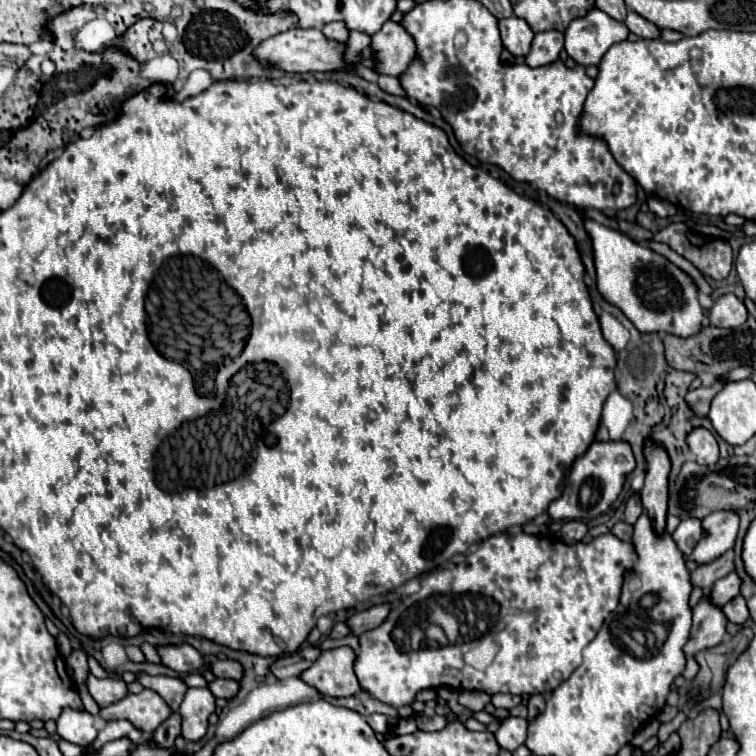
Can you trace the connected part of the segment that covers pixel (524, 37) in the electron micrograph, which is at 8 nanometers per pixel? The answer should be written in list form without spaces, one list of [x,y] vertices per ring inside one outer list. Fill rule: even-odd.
[[[517,17],[501,19],[499,29],[501,29],[503,45],[511,55],[515,55],[515,57],[527,57],[529,55],[535,33],[531,31],[531,27],[523,19],[517,19]]]

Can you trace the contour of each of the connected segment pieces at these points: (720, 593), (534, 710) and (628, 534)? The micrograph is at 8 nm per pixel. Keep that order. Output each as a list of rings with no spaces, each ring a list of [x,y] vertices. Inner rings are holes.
[[[733,571],[725,579],[719,579],[711,589],[711,599],[715,605],[725,605],[741,593],[741,577]]]
[[[533,695],[531,699],[529,699],[529,721],[533,721],[539,713],[543,713],[543,709],[545,709],[545,699],[543,699],[543,695]]]
[[[619,521],[619,523],[611,529],[611,533],[613,533],[615,537],[623,539],[623,541],[631,541],[631,537],[633,537],[633,525],[629,525],[629,523],[625,523],[625,521]]]

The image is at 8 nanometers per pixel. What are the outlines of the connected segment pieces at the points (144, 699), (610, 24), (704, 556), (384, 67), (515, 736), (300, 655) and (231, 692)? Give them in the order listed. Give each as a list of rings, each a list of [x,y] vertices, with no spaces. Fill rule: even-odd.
[[[143,689],[139,695],[127,695],[123,701],[101,709],[101,717],[105,721],[127,719],[145,733],[157,729],[169,715],[171,707],[167,705],[167,701],[151,689]]]
[[[591,9],[589,15],[575,19],[565,31],[565,51],[583,67],[599,65],[607,49],[625,41],[627,35],[625,23],[609,19],[601,9]]]
[[[715,511],[703,519],[707,537],[693,551],[693,559],[697,563],[709,563],[709,559],[717,559],[727,549],[735,545],[739,531],[739,515],[735,511]]]
[[[385,23],[385,27],[373,35],[371,43],[377,59],[377,71],[393,77],[401,77],[413,59],[417,57],[415,39],[399,23]]]
[[[507,717],[499,725],[499,729],[495,733],[495,739],[503,749],[515,751],[527,739],[527,721],[521,719],[521,717]]]
[[[301,647],[297,653],[293,655],[285,655],[285,657],[279,657],[271,671],[275,673],[277,679],[289,679],[289,677],[299,677],[303,671],[307,671],[321,655],[321,649],[319,647]]]
[[[215,679],[209,683],[209,689],[219,699],[231,699],[239,691],[239,683],[233,679]]]

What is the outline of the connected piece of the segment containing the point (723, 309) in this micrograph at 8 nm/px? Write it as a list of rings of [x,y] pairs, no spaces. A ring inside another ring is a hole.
[[[727,293],[715,301],[709,311],[709,321],[715,327],[739,327],[747,321],[747,309],[739,297]]]

